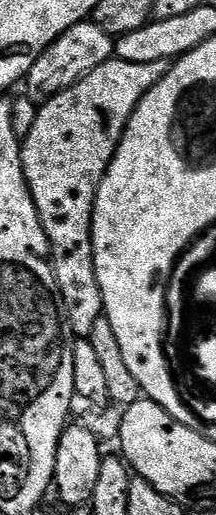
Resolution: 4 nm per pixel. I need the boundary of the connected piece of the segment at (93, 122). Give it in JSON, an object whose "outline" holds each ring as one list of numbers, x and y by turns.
{"outline":[[111,59,100,63,100,67,96,67,88,74,87,77,82,77,73,85,68,87,64,91,60,91,52,99,41,102,37,106,38,114,36,119,32,123,30,130,24,135,22,142,22,166,24,167,24,175,26,176,26,182,30,188,30,193,34,196,34,202,38,208,38,214,42,220,42,226,46,232,47,242,52,246,56,252,62,256,62,265,60,263,54,265,54,274,58,280,58,290,62,293,62,305,66,308,66,318,70,324,70,330,75,335,75,338,86,339,89,338,92,326,96,324,96,319,100,319,104,315,102,307,102,292,100,291,100,283,96,279,96,267,94,266,94,248,92,247,92,239,90,238,90,223,94,219,94,200,98,194,98,184,104,179,104,175,108,171,108,167,112,163,112,159,116,155,116,147,120,143,120,139,124,135,126,130,126,124,128,119,132,115,132,111,136,111,136,103,140,103,140,99,144,99,144,95,153,87,165,73,170,70,171,62,158,61,150,63,134,63,121,61,119,59]]}

